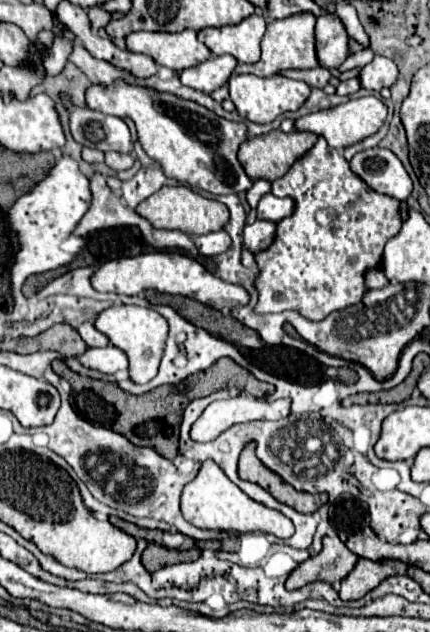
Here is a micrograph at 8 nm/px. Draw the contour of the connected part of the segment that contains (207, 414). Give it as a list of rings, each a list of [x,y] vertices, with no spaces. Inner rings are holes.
[[[241,394],[227,400],[215,400],[205,408],[205,412],[193,424],[191,438],[197,442],[209,442],[227,428],[231,428],[233,424],[251,422],[251,420],[281,420],[287,418],[289,412],[291,412],[289,398],[267,402]]]

